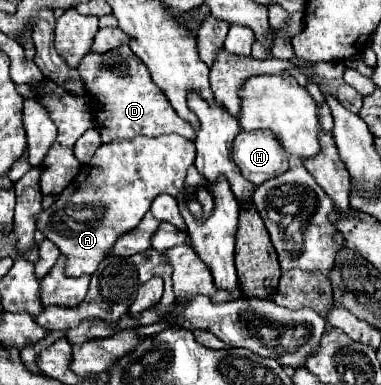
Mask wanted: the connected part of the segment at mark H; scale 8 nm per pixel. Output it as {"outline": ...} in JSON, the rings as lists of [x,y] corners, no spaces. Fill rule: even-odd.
{"outline":[[[240,130],[232,144],[232,158],[242,176],[254,186],[288,170],[288,156],[268,130]]]}

